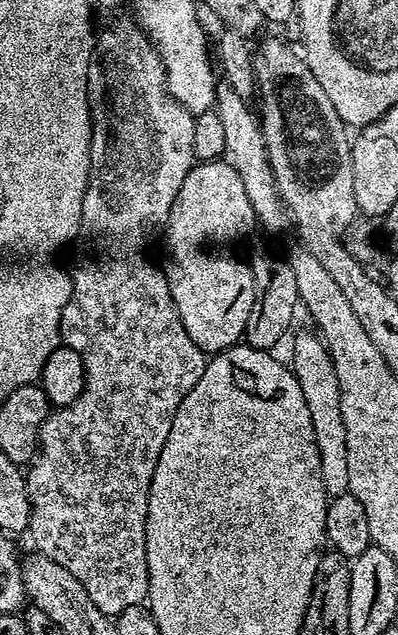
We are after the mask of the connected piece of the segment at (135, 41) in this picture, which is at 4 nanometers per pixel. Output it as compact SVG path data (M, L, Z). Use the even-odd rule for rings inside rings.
M127 21L120 23L116 29L107 29L97 37L97 52L87 69L87 105L91 108L91 146L89 147L89 175L81 207L79 220L79 235L75 249L75 270L70 270L71 294L69 303L65 303L65 311L61 311L59 336L62 344L68 345L77 355L81 355L81 363L85 363L85 387L81 395L71 405L60 405L54 411L48 412L45 423L39 432L39 448L33 458L33 464L26 470L25 484L29 503L31 504L31 523L29 537L35 540L35 545L42 556L53 559L65 567L65 571L77 575L81 587L89 591L89 599L97 603L97 607L112 619L119 616L125 607L143 605L147 600L149 587L149 567L147 566L147 512L149 511L149 487L153 483L153 471L157 467L157 459L161 455L161 447L165 447L165 439L169 439L169 431L173 427L173 415L177 415L177 407L181 407L181 399L193 391L197 379L205 371L209 357L204 353L181 323L177 315L177 307L173 297L169 295L167 280L158 264L151 265L147 258L147 248L151 240L166 226L173 203L177 199L177 191L181 191L181 183L185 183L185 175L189 175L192 165L197 158L193 151L193 127L195 117L185 106L176 101L167 89L167 76L163 60L159 58L159 50L148 39L146 33L138 24Z

